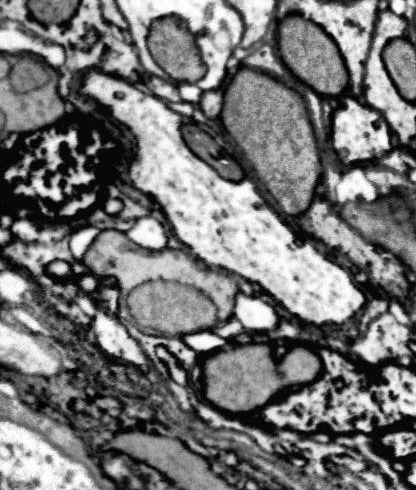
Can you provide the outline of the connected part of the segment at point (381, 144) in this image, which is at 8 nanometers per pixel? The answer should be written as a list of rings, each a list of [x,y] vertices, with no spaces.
[[[344,95],[342,105],[332,113],[332,147],[336,153],[346,151],[346,157],[342,157],[344,165],[380,159],[392,149],[392,133],[380,111],[372,111],[372,107],[362,105],[356,97]]]

